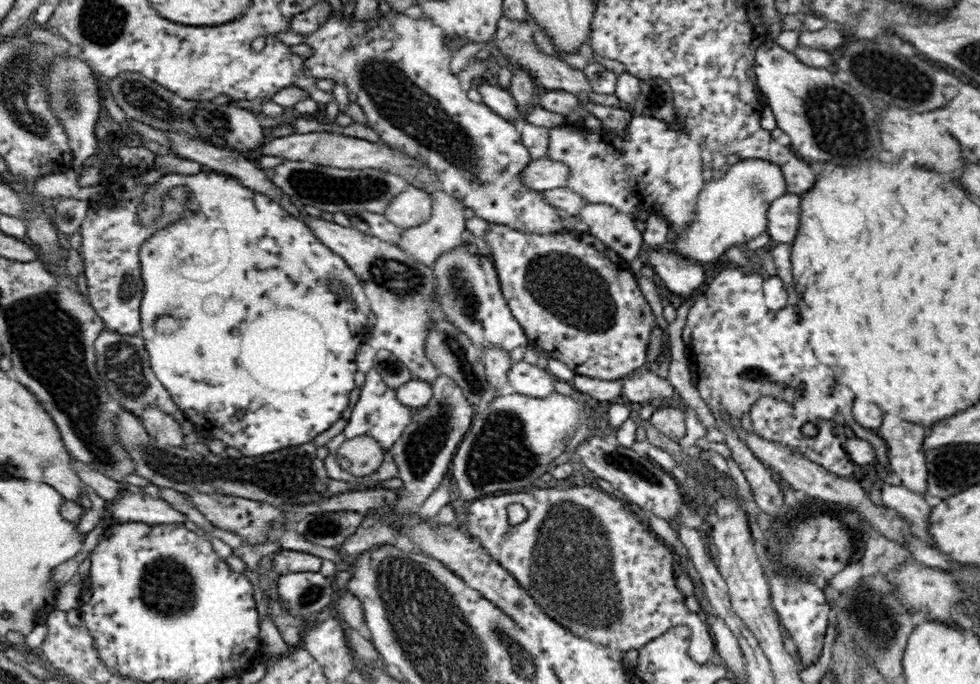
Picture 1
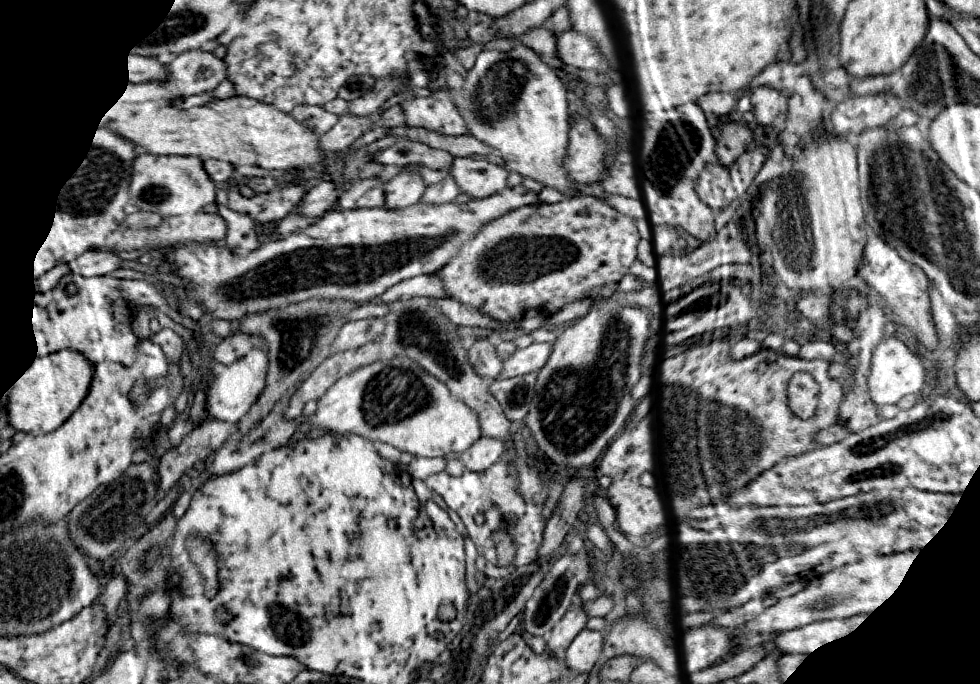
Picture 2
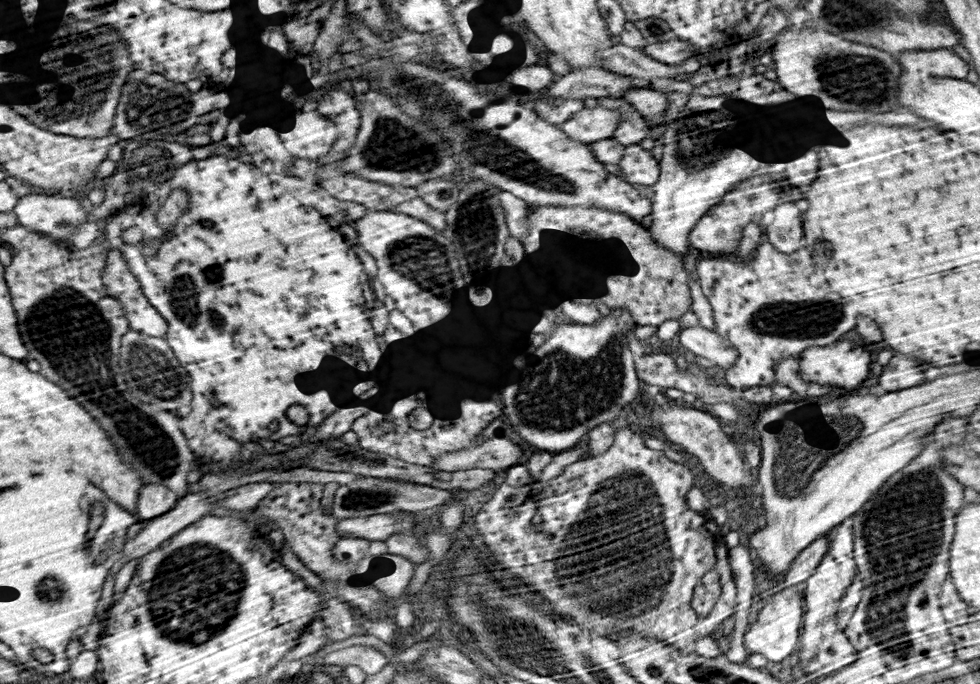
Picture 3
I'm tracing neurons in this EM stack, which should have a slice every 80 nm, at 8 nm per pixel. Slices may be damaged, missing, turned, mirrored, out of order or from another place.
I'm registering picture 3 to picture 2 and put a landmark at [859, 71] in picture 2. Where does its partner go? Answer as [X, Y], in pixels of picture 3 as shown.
[967, 426]

